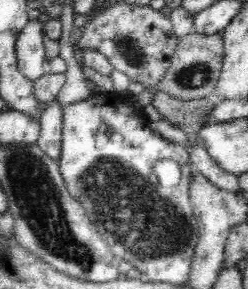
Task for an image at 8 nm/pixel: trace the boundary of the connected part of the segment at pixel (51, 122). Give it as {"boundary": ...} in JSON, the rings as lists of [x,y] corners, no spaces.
{"boundary":[[[57,97],[47,103],[47,107],[42,111],[40,117],[40,134],[35,143],[55,162],[58,162],[61,154],[64,107],[59,104]]]}

